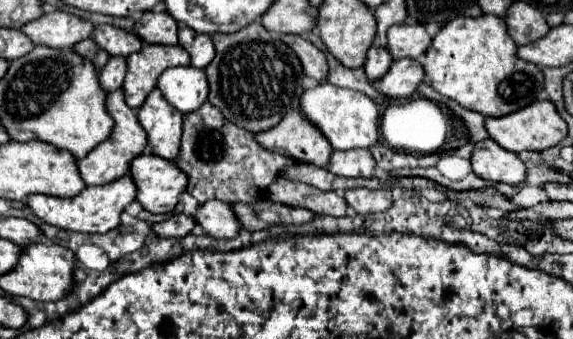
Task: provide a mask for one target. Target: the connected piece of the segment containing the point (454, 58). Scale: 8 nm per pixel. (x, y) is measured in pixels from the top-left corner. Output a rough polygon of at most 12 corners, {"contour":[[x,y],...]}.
{"contour":[[459,16],[421,62],[443,96],[483,116],[535,102],[541,68],[503,16]]}

